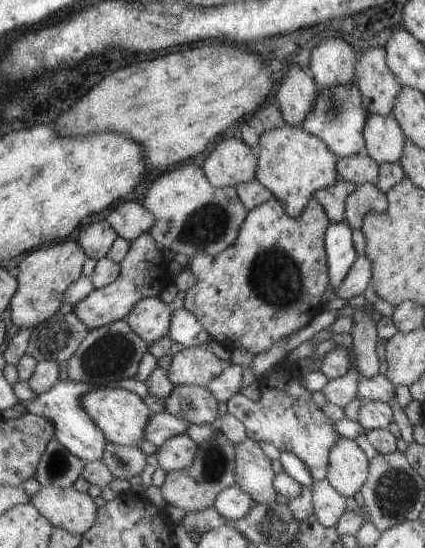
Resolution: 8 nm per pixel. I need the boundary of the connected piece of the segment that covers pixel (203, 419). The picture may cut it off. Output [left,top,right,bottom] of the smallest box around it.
[163,385,219,425]

